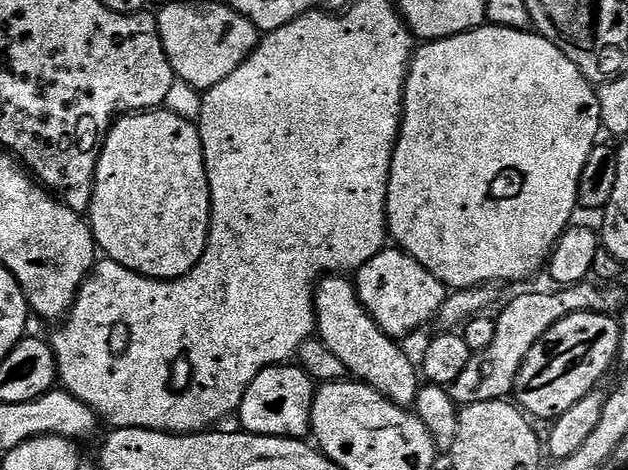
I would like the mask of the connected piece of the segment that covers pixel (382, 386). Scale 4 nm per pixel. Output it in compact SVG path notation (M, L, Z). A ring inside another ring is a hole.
M339 273L320 278L315 288L315 325L318 338L322 339L329 353L336 355L358 382L369 384L398 407L414 408L421 386L420 368L416 360L414 363L399 348L402 346L381 330L377 321L373 321L365 305L361 305L350 278Z

